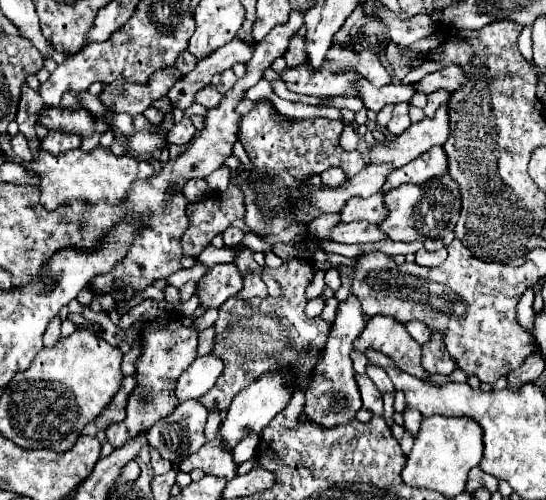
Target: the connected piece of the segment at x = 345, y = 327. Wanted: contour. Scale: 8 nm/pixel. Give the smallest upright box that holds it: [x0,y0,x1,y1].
[305,295,365,427]

